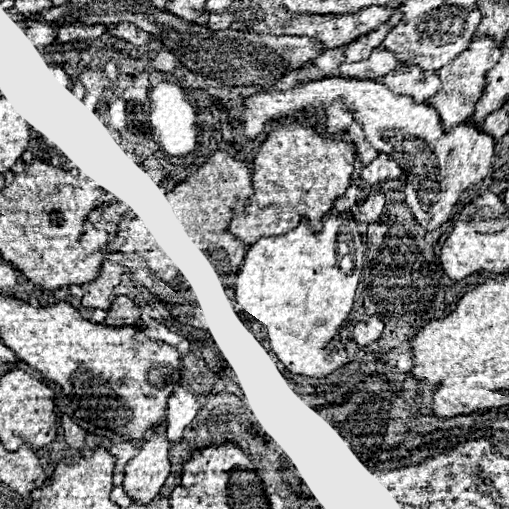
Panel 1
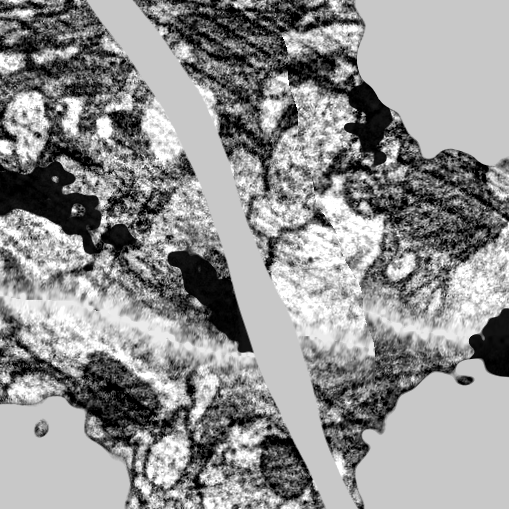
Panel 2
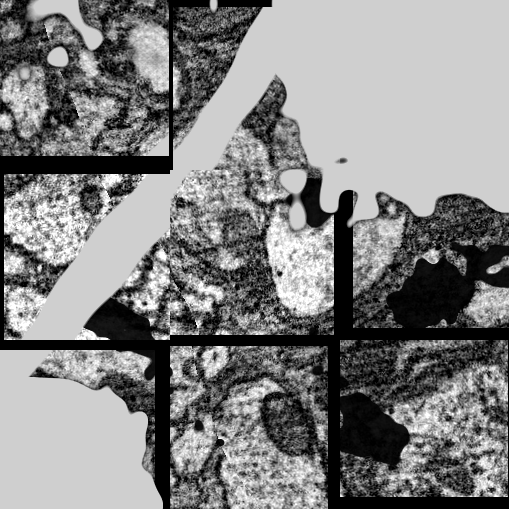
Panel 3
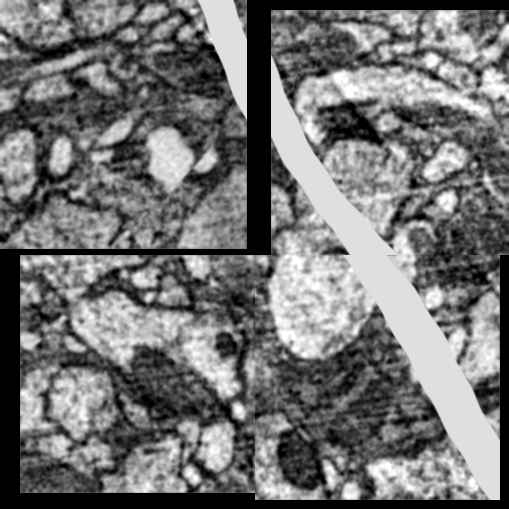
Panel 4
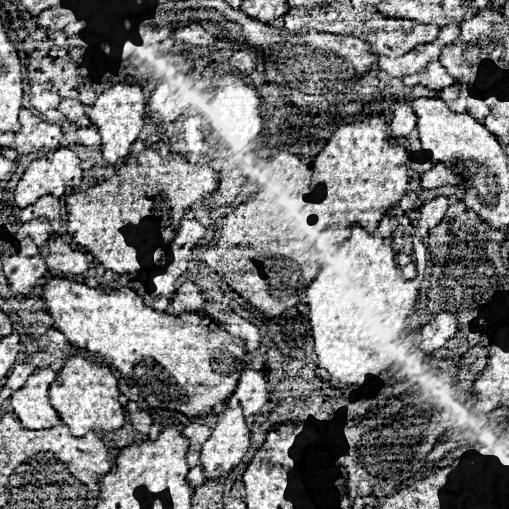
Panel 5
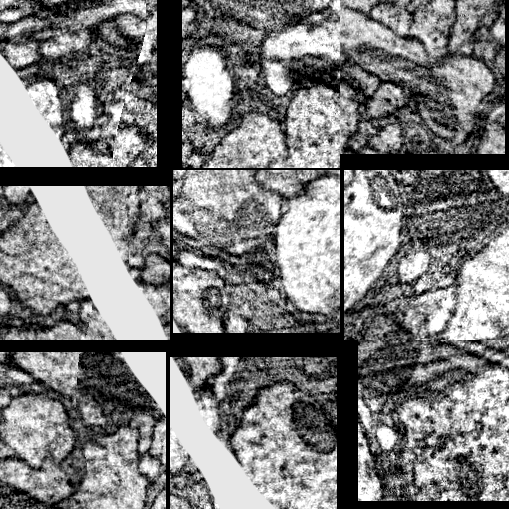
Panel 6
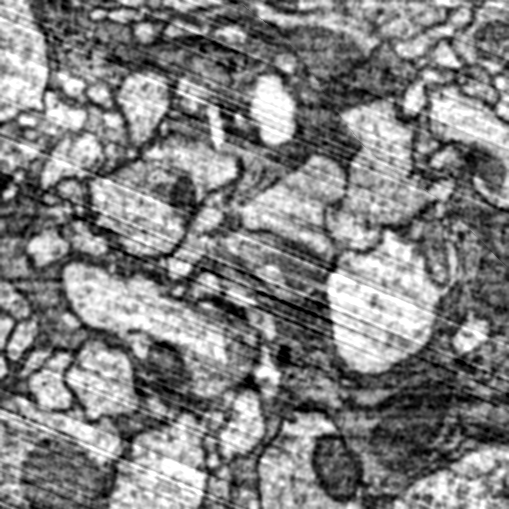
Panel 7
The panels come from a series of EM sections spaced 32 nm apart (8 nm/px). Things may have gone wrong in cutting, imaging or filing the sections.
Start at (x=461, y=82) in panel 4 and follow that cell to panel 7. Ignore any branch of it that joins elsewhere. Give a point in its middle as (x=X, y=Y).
(x=474, y=82)

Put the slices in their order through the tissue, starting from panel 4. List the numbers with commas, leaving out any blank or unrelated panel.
4, 6, 2, 1, 3, 5, 7

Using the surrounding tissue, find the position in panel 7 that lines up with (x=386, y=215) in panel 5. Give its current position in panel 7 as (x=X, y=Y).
(x=420, y=222)

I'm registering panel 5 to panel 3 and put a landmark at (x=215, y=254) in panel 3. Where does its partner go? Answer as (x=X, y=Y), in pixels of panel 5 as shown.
(x=256, y=298)

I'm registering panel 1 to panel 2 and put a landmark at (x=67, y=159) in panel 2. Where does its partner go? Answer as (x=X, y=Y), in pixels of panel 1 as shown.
(x=41, y=171)

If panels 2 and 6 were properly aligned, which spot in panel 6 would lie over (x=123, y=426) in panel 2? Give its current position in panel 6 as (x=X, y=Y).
(x=121, y=408)

